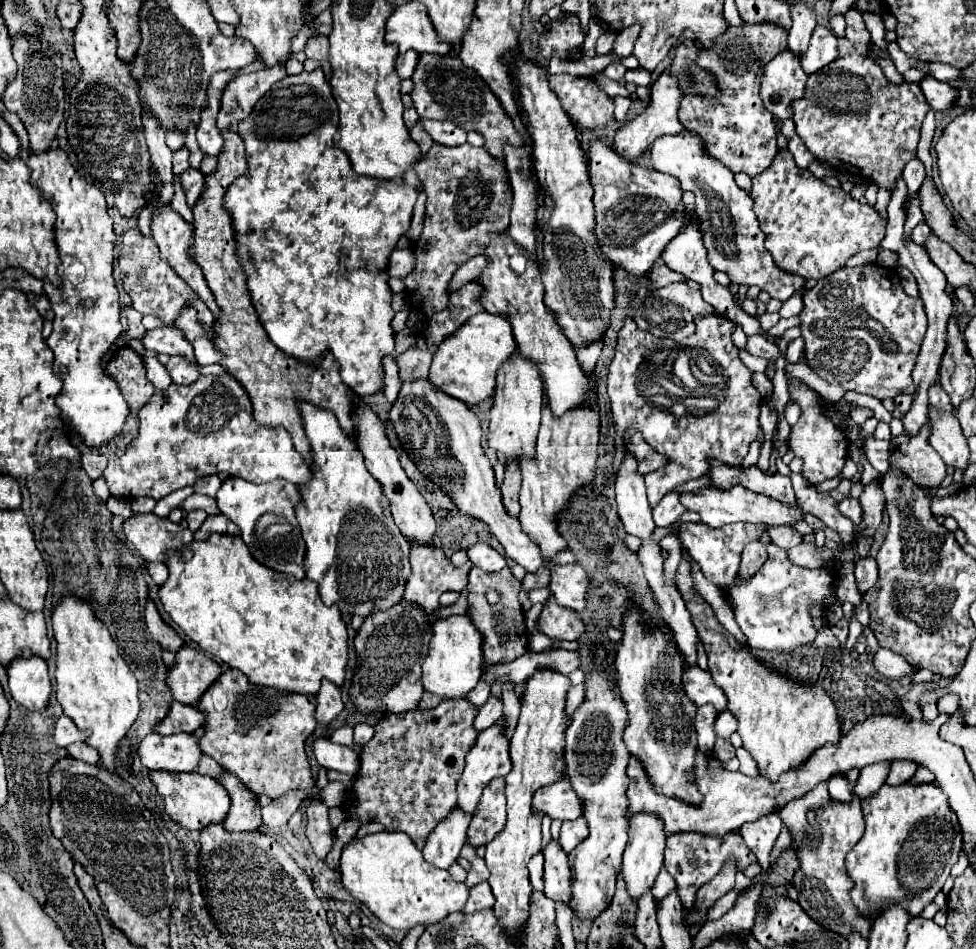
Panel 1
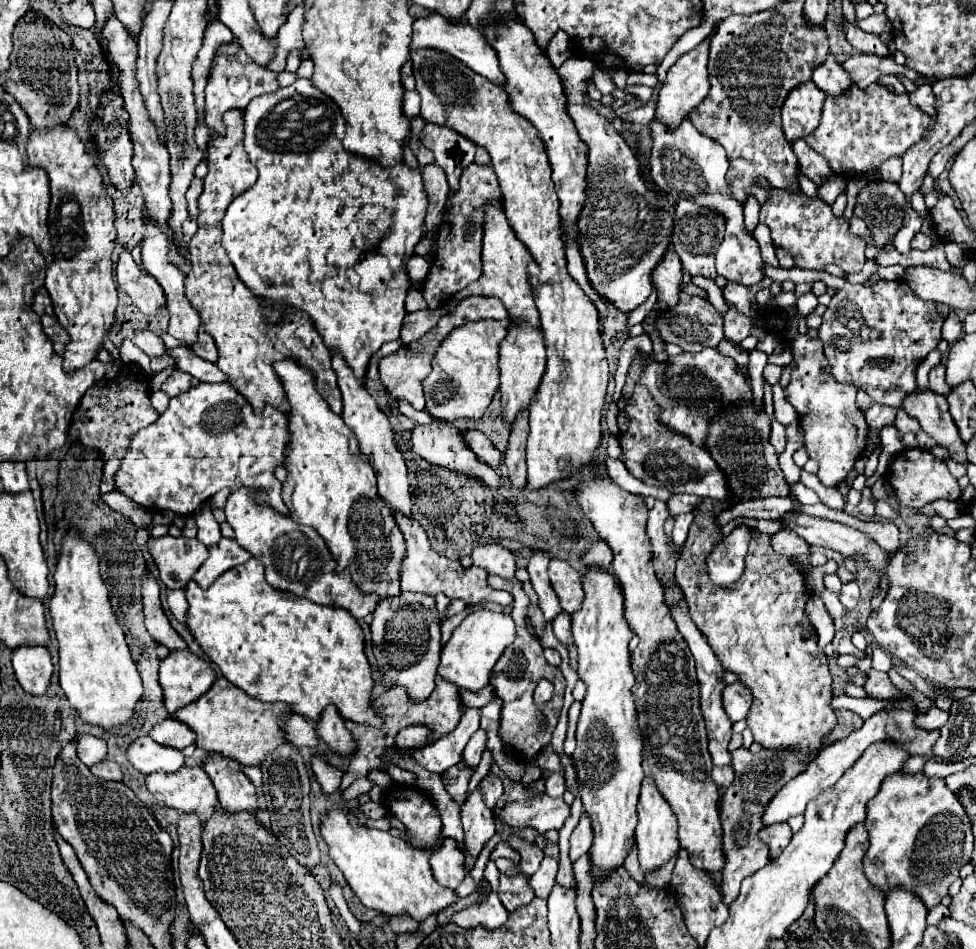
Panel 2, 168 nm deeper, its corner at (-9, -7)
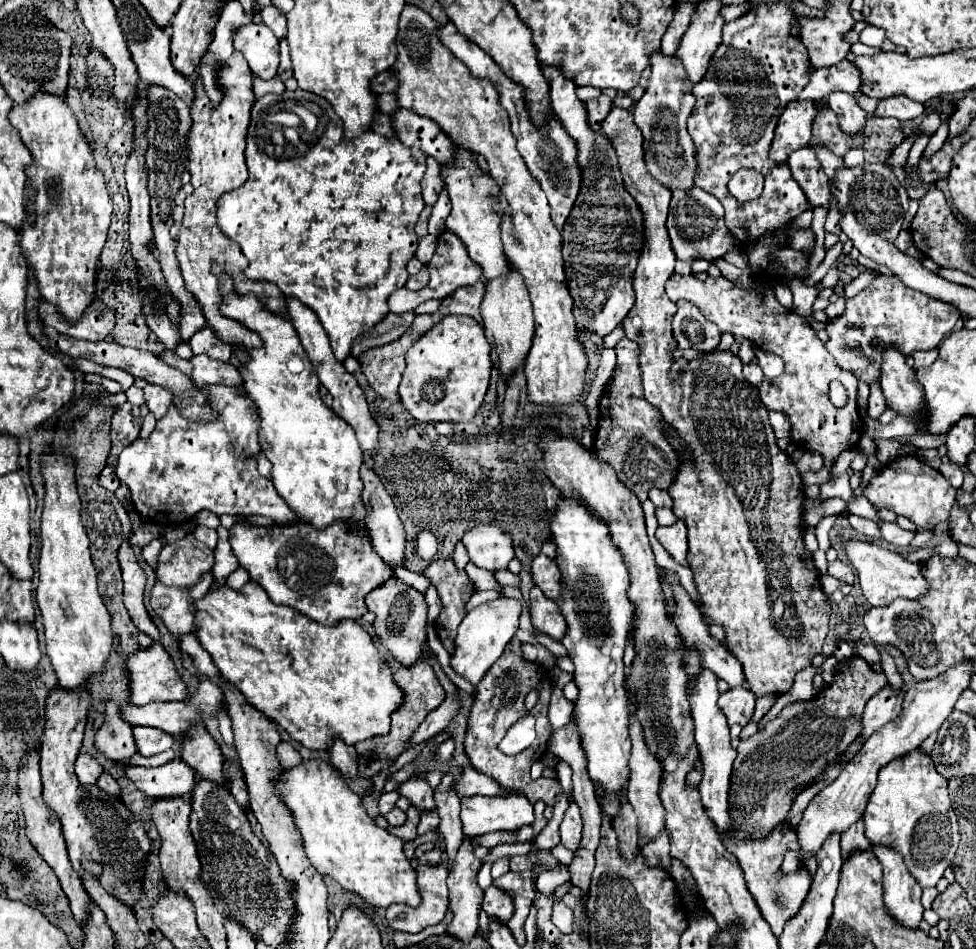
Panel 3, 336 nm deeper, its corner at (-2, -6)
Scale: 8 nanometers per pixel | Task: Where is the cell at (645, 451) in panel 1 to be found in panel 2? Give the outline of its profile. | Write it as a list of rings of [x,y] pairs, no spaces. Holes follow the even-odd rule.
[[[644,385],[634,387],[634,393],[626,401],[624,415],[628,417],[628,429],[624,435],[620,433],[620,461],[636,479],[644,481],[646,485],[664,487],[670,493],[690,493],[718,501],[728,497],[728,483],[724,481],[724,473],[720,473],[718,465],[714,465],[710,453],[704,447],[692,445],[686,435],[660,425],[660,407],[654,403],[650,391]]]

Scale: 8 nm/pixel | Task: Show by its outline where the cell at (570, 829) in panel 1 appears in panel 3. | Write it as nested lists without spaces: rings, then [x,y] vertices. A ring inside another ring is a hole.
[[[575,802],[569,804],[567,812],[565,812],[565,818],[561,822],[561,844],[567,848],[567,850],[577,850],[579,842],[581,842],[581,814],[579,814],[579,808]]]

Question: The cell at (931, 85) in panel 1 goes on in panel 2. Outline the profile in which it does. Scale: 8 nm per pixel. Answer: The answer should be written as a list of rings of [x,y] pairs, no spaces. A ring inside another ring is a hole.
[[[920,85],[916,91],[908,93],[910,97],[910,103],[916,105],[918,109],[922,109],[926,115],[934,117],[936,115],[936,107],[934,107],[934,93],[928,85]]]

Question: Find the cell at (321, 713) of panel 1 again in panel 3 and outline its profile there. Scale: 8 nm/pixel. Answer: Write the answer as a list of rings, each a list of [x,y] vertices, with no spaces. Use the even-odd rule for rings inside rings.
[[[333,740],[333,744],[327,750],[329,762],[347,778],[357,776],[357,752],[353,746],[345,744],[343,740]]]

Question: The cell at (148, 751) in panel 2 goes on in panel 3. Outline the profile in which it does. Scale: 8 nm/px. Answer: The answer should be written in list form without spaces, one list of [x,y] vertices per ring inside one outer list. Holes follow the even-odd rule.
[[[107,702],[107,716],[105,724],[95,736],[95,746],[99,752],[103,752],[111,760],[127,760],[133,754],[137,754],[137,746],[133,740],[133,728],[121,720],[119,708],[115,708],[117,702]]]

